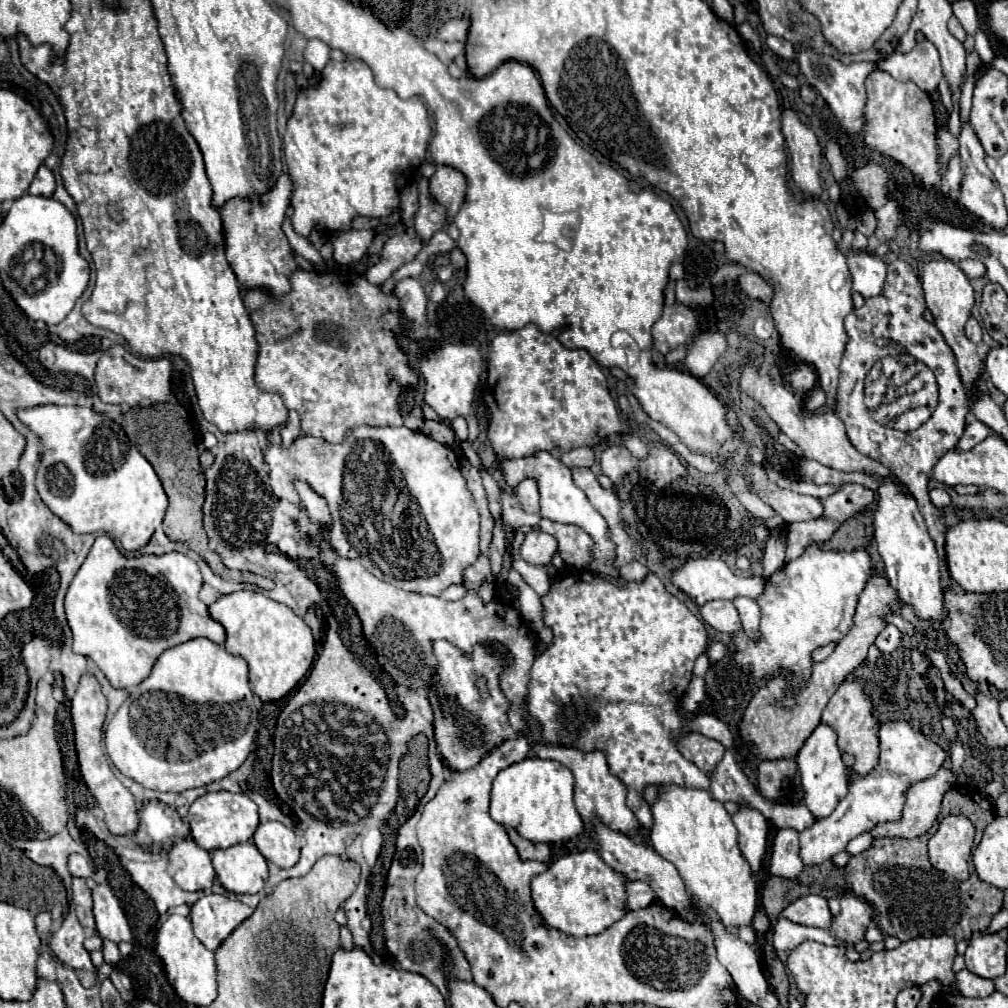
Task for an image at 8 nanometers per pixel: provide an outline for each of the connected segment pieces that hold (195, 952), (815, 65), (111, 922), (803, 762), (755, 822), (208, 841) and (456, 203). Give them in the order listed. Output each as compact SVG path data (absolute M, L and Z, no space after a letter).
M182 915L168 917L168 921L158 931L156 953L160 955L166 969L166 977L170 985L176 989L178 997L182 997L184 1001L196 1007L206 1007L216 999L218 981L216 981L214 953L198 941L198 937L192 931L192 921L188 917L182 917Z
M800 51L796 53L798 65L806 77L806 81L824 97L824 101L830 105L836 121L840 123L840 129L854 141L860 143L864 139L866 131L866 119L864 119L864 105L866 105L866 87L864 81L870 75L870 71L876 69L876 63L854 63L854 65L842 65L840 61L832 57L818 55L814 51Z
M98 885L92 891L94 897L94 917L96 917L96 927L102 939L110 939L114 943L134 943L132 929L128 925L128 919L114 897L112 889L108 885Z
M820 723L814 733L806 739L804 747L800 749L796 763L800 767L800 781L802 787L806 791L804 803L808 805L808 809L814 813L816 819L822 819L826 815L830 815L834 811L834 807L838 805L840 799L846 797L848 793L848 783L846 783L846 765L842 763L842 755L838 749L838 733L832 725Z
M740 805L740 811L732 815L732 821L738 829L738 847L742 857L748 861L752 875L760 871L762 857L766 853L766 841L768 841L768 823L766 819L746 805Z
M230 791L206 793L192 803L188 813L188 825L192 839L202 849L206 851L228 849L232 845L246 843L254 835L258 827L258 805L244 793L230 793Z
M436 165L436 173L430 177L430 193L446 207L448 217L454 217L462 207L462 201L466 201L464 173L448 165Z

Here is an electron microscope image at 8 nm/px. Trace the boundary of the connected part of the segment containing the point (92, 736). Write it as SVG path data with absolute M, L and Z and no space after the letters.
M84 675L78 683L78 689L71 699L71 717L74 726L75 747L80 765L80 773L98 801L98 805L104 811L104 821L114 835L128 835L134 833L138 827L138 815L136 815L136 801L134 795L118 781L118 777L112 773L104 749L102 749L102 723L106 717L106 697L102 695L100 683L94 675Z

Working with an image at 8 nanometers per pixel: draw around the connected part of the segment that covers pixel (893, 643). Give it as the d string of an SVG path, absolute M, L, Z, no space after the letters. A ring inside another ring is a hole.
M886 625L880 635L876 637L876 647L882 651L882 653L890 653L890 651L896 651L900 645L902 645L902 635L900 631L894 627L894 625Z

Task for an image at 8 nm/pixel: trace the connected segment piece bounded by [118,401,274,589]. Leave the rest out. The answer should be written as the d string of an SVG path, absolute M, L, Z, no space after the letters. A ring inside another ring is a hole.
M174 401L150 405L150 407L142 407L142 409L132 407L118 419L118 423L126 431L128 439L150 461L150 465L154 467L154 471L158 473L158 477L164 485L164 491L166 491L168 501L170 501L166 517L164 517L164 531L166 531L168 539L188 543L190 549L194 549L214 569L214 573L218 573L222 579L252 583L252 585L258 585L262 589L274 589L272 579L254 575L250 571L228 569L222 563L220 555L208 547L208 537L206 537L206 531L202 527L202 505L206 499L206 479L204 479L204 471L202 471L200 461L198 461L200 451L198 451L196 435L192 431L190 419L188 419L188 411L180 403L174 403Z

